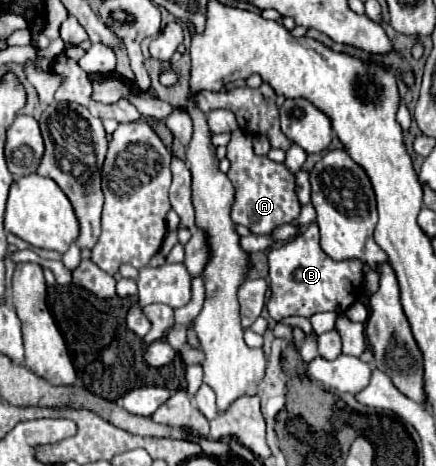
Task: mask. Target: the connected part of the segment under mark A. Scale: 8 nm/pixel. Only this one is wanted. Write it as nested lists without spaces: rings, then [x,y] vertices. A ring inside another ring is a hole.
[[[243,130],[233,132],[233,138],[227,146],[227,158],[231,160],[227,174],[235,188],[235,202],[231,206],[231,220],[235,224],[247,226],[253,234],[269,234],[277,226],[289,224],[293,218],[297,218],[301,206],[297,204],[293,174],[285,168],[285,164],[277,164],[269,158],[257,158],[251,136],[247,136]]]

